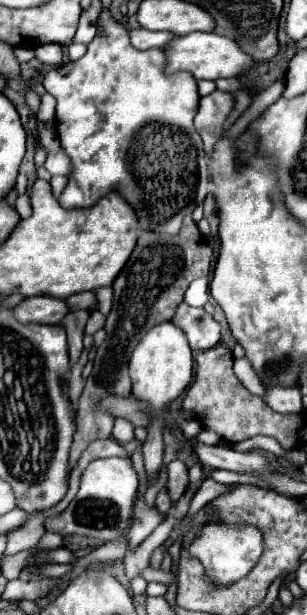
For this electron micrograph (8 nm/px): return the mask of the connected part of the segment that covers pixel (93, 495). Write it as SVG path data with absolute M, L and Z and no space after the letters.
M107 457L95 459L87 465L77 497L69 503L69 507L51 519L47 519L47 531L55 531L59 535L81 535L99 539L103 543L115 541L125 535L131 523L131 513L137 497L139 477L133 467L131 457Z

